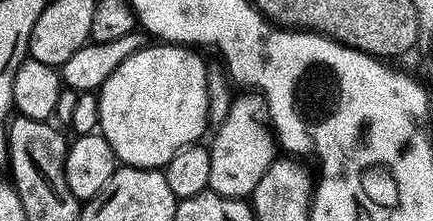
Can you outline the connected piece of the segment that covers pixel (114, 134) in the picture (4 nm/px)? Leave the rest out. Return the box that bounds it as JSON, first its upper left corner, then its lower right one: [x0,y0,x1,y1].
[99,44,212,170]

